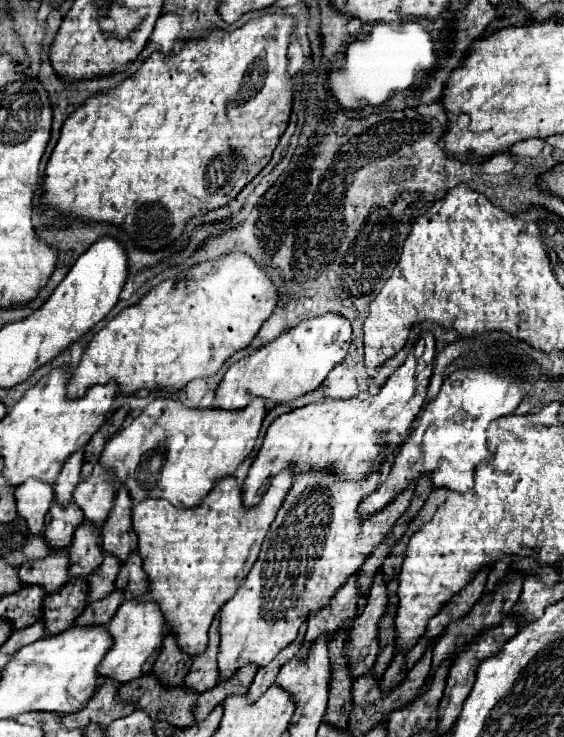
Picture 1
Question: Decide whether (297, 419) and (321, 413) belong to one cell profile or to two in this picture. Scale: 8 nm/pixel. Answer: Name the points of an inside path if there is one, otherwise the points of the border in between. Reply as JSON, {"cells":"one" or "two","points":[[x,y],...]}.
{"cells":"one","points":[[301,424]]}

